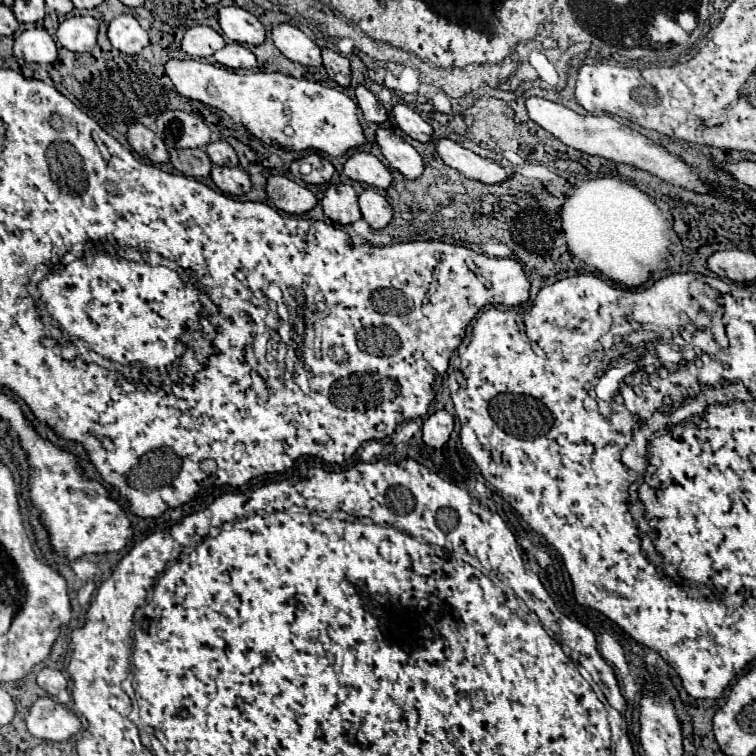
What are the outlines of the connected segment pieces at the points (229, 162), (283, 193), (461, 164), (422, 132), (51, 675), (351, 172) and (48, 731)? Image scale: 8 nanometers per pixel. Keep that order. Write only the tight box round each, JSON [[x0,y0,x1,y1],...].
[[206,140,238,166],[266,176,316,214],[436,140,510,184],[394,104,434,142],[38,668,68,696],[344,152,392,190],[26,698,80,742]]

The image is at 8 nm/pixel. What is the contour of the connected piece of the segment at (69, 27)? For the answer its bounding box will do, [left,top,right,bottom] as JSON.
[56,16,98,52]

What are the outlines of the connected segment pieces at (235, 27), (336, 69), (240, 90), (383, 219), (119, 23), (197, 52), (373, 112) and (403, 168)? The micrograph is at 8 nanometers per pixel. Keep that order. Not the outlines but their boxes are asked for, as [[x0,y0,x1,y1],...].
[[218,6,266,46],[322,48,350,88],[166,60,366,156],[360,188,392,230],[108,14,150,56],[182,26,226,58],[356,86,388,124],[376,126,424,178]]

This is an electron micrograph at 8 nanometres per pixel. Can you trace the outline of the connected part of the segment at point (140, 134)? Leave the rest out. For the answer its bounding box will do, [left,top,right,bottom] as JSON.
[128,124,168,164]

